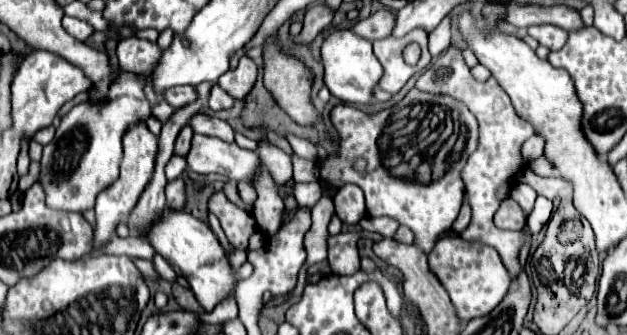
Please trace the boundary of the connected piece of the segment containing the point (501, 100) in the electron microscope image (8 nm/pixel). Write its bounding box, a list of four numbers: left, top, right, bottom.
[415,45,533,277]

